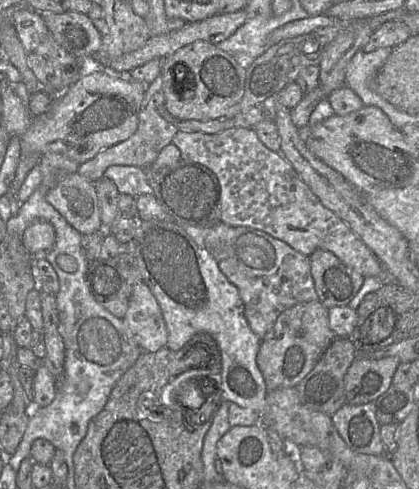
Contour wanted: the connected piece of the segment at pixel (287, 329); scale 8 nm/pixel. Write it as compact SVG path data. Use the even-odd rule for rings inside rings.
M319 300L298 303L283 311L270 332L261 340L256 357L268 392L297 384L314 368L336 338L328 323L328 311Z

